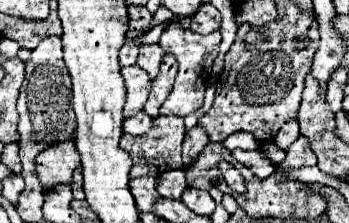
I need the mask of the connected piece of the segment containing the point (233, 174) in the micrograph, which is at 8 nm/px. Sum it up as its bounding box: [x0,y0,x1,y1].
[219,162,245,194]

